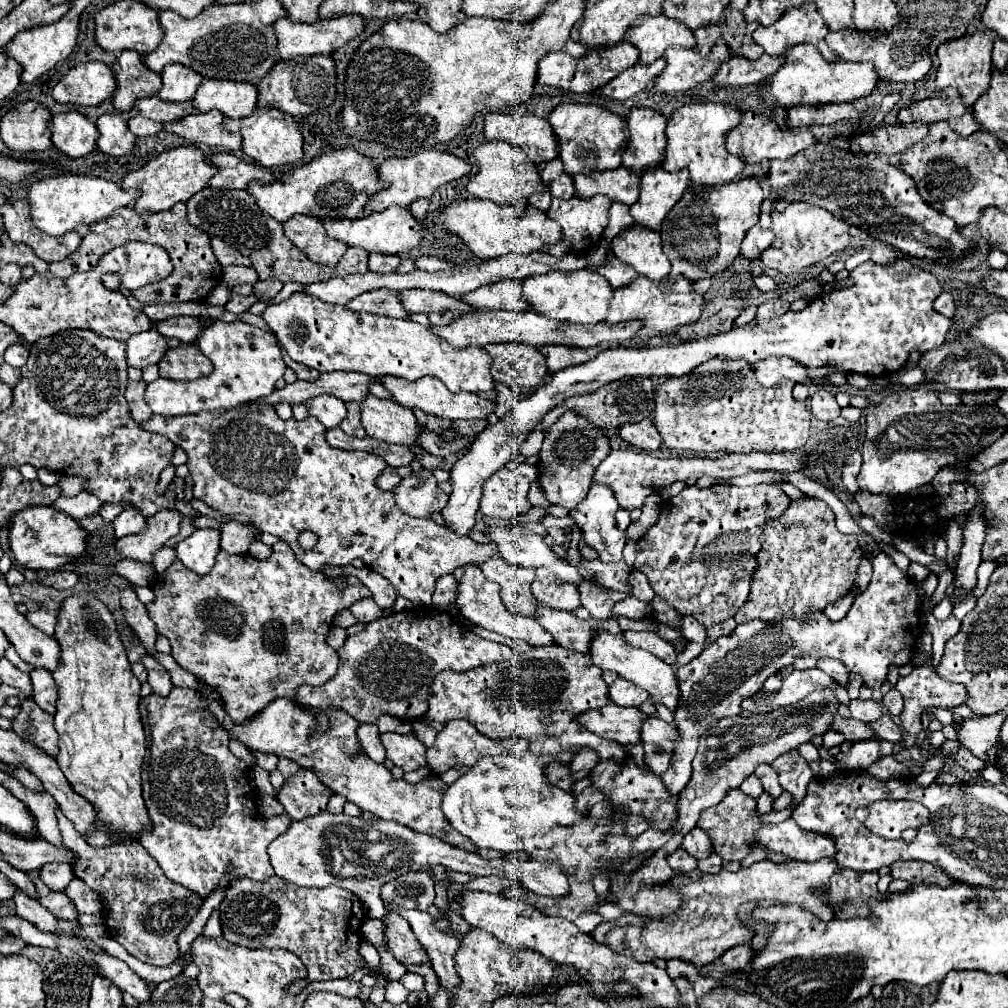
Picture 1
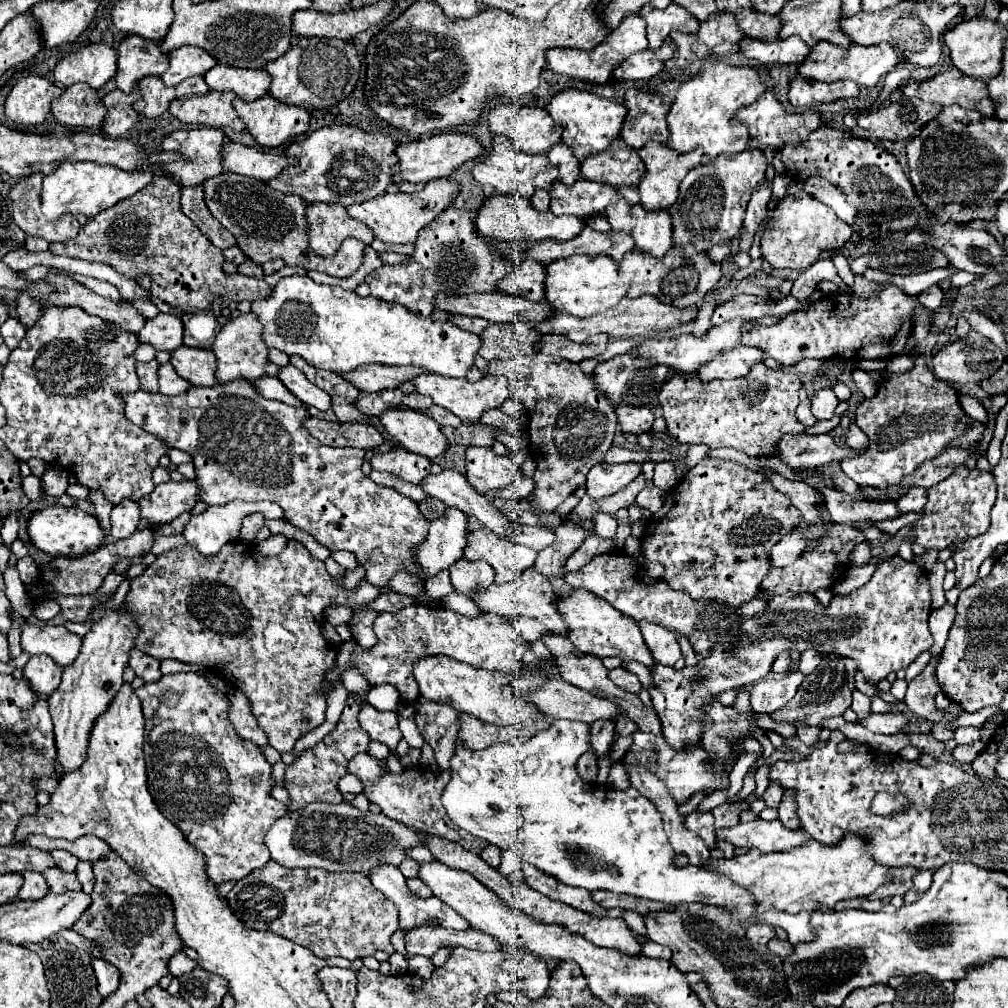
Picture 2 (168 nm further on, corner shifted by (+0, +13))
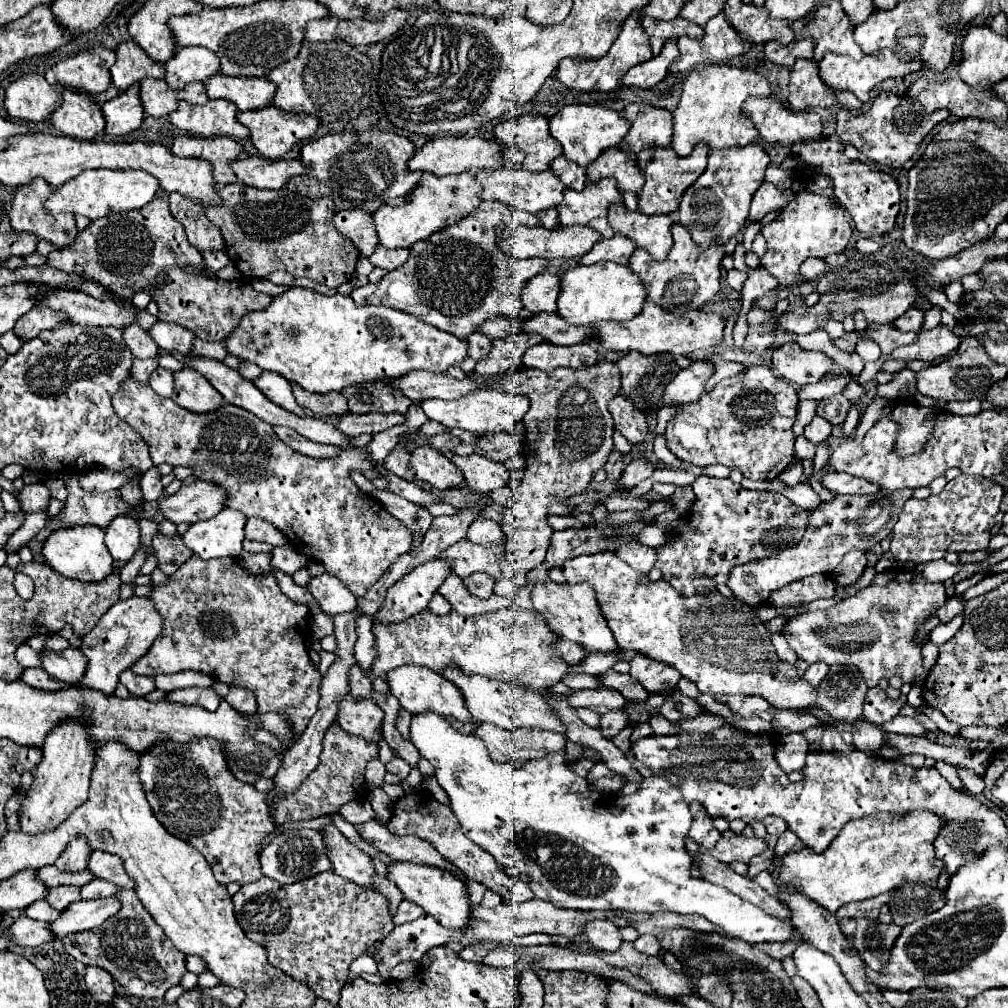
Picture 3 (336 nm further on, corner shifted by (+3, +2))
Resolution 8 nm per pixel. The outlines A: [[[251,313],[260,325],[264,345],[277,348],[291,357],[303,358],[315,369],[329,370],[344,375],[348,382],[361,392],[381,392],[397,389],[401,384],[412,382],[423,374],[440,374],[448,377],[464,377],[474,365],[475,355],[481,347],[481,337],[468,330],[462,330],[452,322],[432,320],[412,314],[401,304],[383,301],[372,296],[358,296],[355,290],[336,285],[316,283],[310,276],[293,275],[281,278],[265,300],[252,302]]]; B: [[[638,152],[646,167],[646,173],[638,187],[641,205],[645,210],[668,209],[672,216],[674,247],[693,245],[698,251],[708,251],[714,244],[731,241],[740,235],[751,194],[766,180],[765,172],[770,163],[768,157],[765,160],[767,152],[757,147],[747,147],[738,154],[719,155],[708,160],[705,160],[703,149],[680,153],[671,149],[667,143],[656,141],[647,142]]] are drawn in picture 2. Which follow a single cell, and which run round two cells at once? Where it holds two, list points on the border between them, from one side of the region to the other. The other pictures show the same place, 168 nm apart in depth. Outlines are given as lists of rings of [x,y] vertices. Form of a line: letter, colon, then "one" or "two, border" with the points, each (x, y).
A: two, border (430, 372), (423, 367), (410, 364), (397, 366), (364, 364), (343, 374)
B: two, border (705, 161), (693, 167), (682, 178), (675, 201), (667, 208)

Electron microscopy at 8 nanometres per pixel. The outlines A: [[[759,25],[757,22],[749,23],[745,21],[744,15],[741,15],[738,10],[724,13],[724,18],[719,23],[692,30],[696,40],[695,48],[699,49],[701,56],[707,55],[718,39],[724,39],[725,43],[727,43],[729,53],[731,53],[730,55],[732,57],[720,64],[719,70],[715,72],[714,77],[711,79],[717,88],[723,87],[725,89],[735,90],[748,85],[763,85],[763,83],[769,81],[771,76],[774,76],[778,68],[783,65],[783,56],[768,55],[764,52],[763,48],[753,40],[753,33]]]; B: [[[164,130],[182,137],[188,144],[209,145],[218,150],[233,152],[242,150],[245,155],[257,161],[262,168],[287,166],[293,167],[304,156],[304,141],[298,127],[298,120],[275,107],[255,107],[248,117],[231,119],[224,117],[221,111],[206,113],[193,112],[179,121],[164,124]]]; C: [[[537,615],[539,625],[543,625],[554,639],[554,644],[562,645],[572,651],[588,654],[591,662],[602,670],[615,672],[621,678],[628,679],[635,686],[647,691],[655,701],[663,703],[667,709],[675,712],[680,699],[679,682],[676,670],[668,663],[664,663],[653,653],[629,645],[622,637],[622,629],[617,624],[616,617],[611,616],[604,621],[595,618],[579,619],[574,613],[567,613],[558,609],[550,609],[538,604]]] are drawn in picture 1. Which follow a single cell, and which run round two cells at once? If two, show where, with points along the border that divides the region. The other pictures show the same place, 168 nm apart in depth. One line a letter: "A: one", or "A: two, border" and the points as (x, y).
A: two, border (764, 52), (754, 59), (740, 55), (732, 56)
B: two, border (224, 117), (222, 125), (240, 135), (241, 149)
C: two, border (621, 636), (601, 630), (592, 639), (589, 653)

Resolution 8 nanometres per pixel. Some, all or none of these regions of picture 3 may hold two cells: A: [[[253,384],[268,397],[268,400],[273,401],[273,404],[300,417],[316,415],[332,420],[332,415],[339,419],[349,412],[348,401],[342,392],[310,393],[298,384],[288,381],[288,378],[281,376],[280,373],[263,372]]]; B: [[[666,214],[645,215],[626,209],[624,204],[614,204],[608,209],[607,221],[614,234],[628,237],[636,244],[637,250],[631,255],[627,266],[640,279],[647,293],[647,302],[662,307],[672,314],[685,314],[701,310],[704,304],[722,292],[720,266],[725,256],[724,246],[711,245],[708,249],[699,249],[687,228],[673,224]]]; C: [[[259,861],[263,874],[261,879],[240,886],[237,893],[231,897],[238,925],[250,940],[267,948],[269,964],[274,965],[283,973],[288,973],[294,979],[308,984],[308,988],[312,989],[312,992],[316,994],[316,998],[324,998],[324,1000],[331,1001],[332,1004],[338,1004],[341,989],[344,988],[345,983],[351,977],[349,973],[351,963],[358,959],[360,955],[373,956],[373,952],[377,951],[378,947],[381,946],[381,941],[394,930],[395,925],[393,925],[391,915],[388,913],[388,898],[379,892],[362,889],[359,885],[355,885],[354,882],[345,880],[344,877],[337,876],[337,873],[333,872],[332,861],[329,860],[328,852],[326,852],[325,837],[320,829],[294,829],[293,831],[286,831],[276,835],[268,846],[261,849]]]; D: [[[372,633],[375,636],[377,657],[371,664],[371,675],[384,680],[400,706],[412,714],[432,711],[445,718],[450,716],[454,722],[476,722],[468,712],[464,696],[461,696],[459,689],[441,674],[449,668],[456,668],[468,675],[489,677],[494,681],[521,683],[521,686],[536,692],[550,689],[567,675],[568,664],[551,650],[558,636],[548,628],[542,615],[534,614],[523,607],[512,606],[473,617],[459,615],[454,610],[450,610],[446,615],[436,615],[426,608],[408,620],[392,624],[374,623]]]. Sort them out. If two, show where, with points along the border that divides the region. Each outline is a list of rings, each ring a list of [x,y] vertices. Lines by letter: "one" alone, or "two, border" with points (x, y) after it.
A: two, border (293, 384), (292, 391), (295, 400), (310, 414)
B: two, border (672, 223), (670, 227), (671, 248), (662, 260), (654, 259), (641, 248), (637, 249)
C: two, border (332, 870), (326, 870), (287, 885), (281, 884), (265, 875), (263, 876)
D: two, border (440, 672), (421, 665), (401, 664), (387, 674), (386, 682)

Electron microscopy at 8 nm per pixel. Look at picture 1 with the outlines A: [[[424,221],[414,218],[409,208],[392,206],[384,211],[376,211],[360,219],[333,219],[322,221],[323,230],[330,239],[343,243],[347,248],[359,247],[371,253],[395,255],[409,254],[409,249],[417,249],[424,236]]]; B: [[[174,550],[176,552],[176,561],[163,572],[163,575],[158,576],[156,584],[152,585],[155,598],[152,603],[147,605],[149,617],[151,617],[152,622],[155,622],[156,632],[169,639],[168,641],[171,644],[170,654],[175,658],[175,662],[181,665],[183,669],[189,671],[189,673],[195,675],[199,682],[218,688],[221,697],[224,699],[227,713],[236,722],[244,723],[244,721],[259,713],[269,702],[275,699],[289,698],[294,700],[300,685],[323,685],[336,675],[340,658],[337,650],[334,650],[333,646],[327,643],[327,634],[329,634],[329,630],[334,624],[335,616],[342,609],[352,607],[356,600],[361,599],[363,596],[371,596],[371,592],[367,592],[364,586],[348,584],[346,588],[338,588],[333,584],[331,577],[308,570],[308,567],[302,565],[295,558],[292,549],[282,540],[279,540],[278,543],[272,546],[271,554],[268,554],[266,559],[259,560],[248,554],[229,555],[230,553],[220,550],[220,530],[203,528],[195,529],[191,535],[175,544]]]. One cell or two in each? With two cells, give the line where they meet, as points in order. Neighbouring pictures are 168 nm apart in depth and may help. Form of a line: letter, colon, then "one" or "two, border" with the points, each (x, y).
A: one
B: two, border (220, 550), (215, 556), (214, 564), (203, 574), (188, 569), (176, 560)

